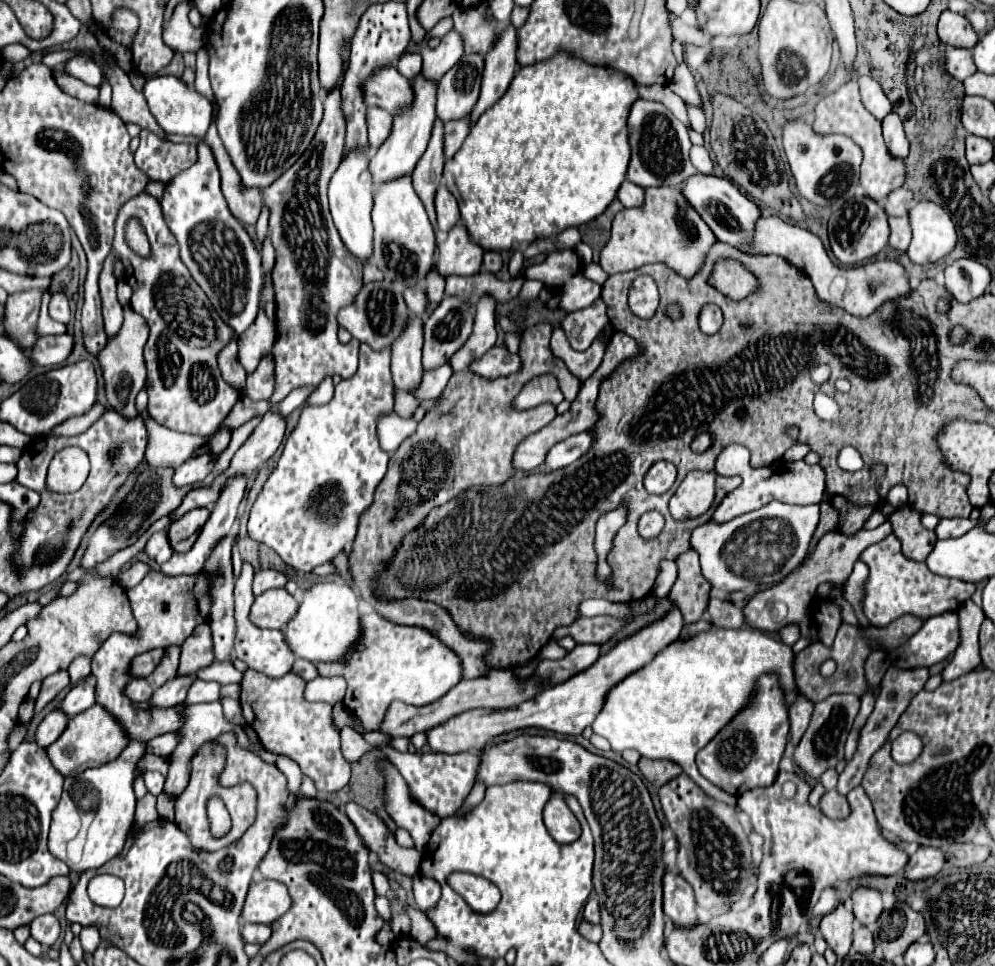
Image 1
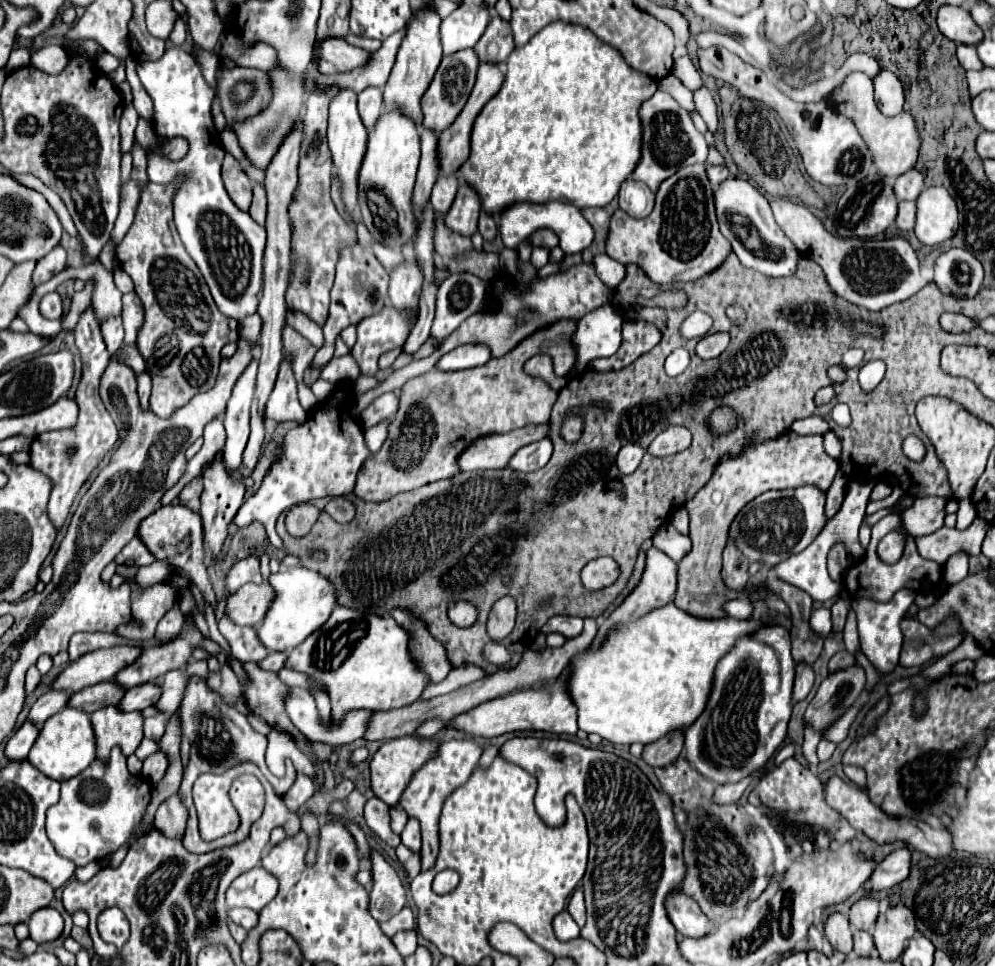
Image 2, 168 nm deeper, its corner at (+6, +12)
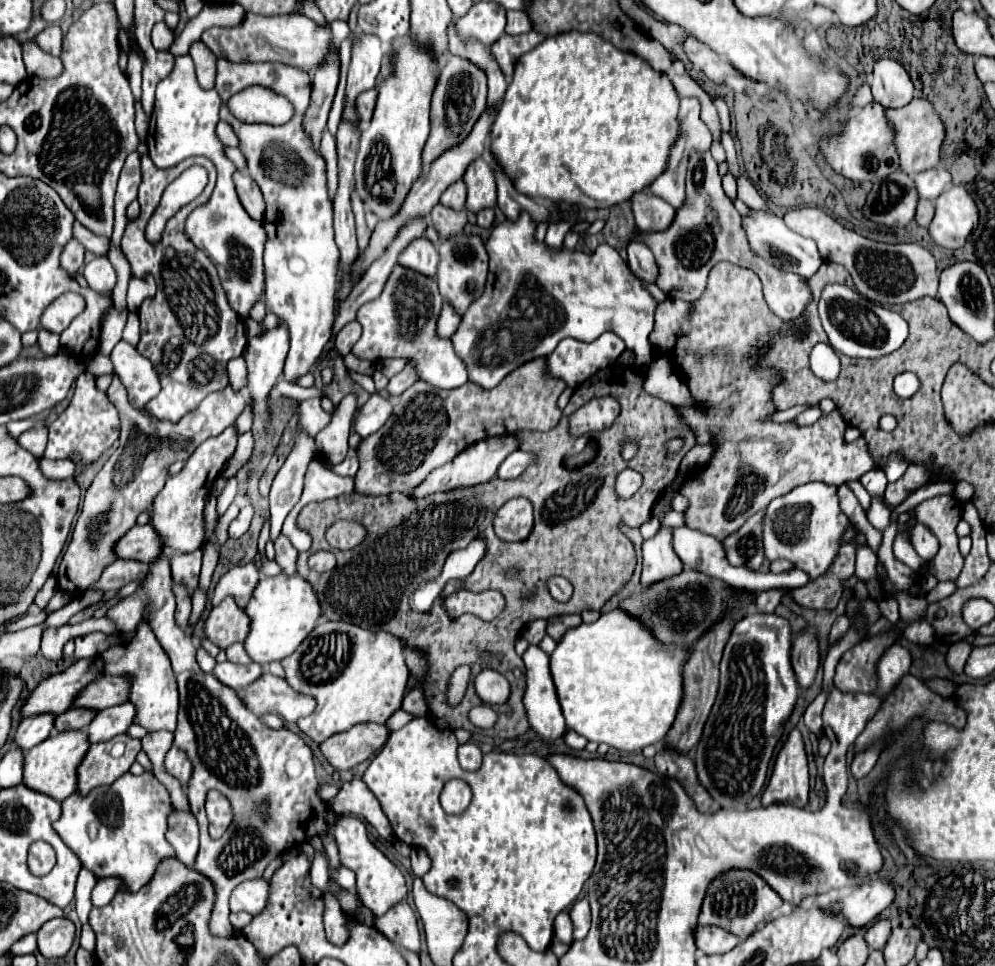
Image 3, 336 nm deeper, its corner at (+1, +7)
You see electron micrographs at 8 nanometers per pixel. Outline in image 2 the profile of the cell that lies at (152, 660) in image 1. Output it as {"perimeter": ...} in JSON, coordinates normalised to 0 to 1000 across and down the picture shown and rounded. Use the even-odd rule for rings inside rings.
{"perimeter":[[[116,669],[104,671],[83,677],[79,683],[71,685],[51,708],[53,714],[77,716],[87,710],[95,710],[99,706],[110,706],[122,692],[138,683],[142,677],[140,671],[132,669]]]}

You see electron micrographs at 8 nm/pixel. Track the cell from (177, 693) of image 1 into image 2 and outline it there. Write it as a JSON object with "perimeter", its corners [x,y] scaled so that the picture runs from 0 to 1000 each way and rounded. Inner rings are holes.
{"perimeter":[[[156,706],[150,708],[142,708],[136,710],[132,714],[128,714],[128,718],[122,723],[122,727],[118,729],[118,735],[122,737],[136,737],[136,735],[144,735],[148,731],[152,731],[154,727],[160,725],[160,712],[156,710]]]}

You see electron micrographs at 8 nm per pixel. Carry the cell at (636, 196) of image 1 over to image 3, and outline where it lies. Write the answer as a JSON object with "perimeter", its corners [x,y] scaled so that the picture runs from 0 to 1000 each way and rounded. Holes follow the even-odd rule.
{"perimeter":[[[641,198],[633,206],[635,223],[639,235],[645,239],[665,239],[671,235],[673,227],[677,227],[677,214],[673,214],[667,206],[659,202],[651,202],[649,198]]]}

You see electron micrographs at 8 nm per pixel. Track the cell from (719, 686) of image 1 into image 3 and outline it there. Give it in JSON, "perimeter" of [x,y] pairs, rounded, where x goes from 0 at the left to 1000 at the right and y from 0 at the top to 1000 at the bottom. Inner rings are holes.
{"perimeter":[[[617,630],[617,633],[611,633],[611,635],[605,635],[605,639],[601,643],[597,643],[597,645],[581,647],[577,653],[569,655],[565,659],[565,664],[561,664],[559,674],[553,678],[553,695],[555,695],[555,703],[557,703],[557,709],[559,709],[559,715],[561,715],[561,726],[563,726],[569,751],[573,755],[577,755],[579,759],[583,759],[585,763],[589,763],[591,767],[609,769],[609,771],[613,771],[613,773],[617,773],[621,777],[645,777],[651,771],[663,769],[669,763],[671,755],[675,753],[675,748],[677,748],[677,744],[681,740],[681,732],[683,732],[685,722],[687,722],[687,688],[691,684],[691,678],[693,678],[693,670],[681,668],[681,666],[667,666],[667,664],[663,664],[655,655],[655,651],[649,645],[645,645],[645,641],[641,641],[639,637],[633,637],[629,630]]]}

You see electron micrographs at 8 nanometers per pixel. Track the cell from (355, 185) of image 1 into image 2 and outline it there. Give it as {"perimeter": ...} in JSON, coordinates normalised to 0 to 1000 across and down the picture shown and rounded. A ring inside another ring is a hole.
{"perimeter":[[[343,91],[339,95],[339,101],[331,108],[331,153],[335,159],[335,172],[339,174],[339,182],[345,188],[345,207],[349,213],[349,219],[355,224],[357,230],[363,226],[361,209],[359,209],[359,180],[367,161],[367,151],[369,151],[369,133],[365,130],[361,116],[359,116],[359,97],[351,91]]]}

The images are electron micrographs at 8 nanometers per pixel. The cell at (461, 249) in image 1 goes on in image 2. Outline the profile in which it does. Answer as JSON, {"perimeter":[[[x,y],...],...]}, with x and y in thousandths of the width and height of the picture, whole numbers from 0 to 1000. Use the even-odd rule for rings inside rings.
{"perimeter":[[[463,188],[459,205],[447,224],[447,232],[465,244],[473,244],[479,238],[481,222],[483,209],[479,209],[479,201],[475,201],[475,197],[471,197],[467,188]]]}

